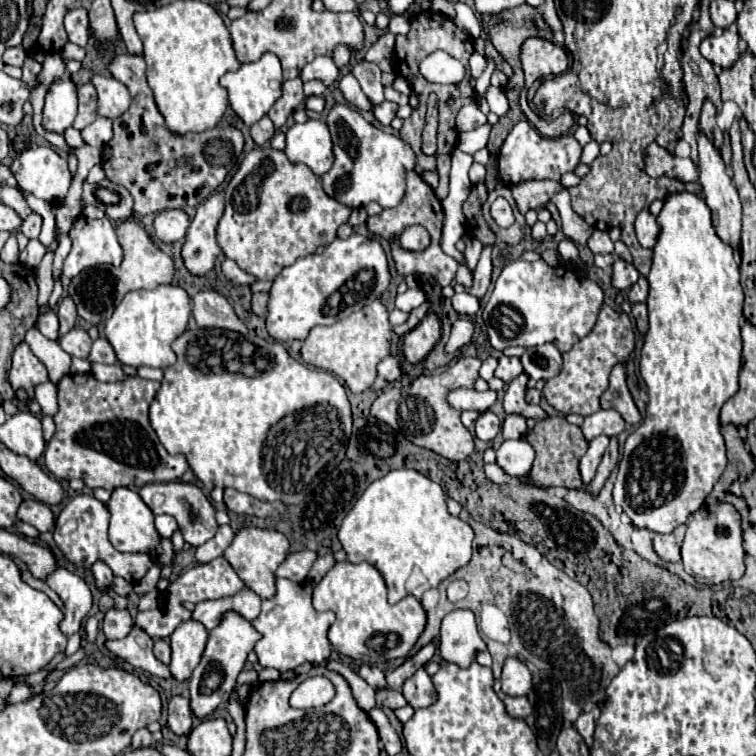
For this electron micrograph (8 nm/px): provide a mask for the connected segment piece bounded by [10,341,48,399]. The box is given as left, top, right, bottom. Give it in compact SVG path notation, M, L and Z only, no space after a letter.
M20 343L14 351L12 357L12 367L10 367L10 385L14 391L24 389L28 393L30 399L34 399L32 389L40 383L48 381L48 371L46 367L38 361L38 357L34 357L34 353L30 351L28 343Z

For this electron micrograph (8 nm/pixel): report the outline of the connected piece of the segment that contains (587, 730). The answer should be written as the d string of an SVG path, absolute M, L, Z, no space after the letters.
M597 708L590 712L583 712L578 719L576 719L576 723L574 723L574 727L578 729L578 733L584 737L584 741L588 743L588 747L592 745L592 735L594 735L594 725L596 725L598 718L600 717L600 708Z

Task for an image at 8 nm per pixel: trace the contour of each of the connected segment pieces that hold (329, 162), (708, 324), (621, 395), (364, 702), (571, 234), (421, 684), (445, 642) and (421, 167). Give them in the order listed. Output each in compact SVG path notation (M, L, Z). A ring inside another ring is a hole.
M318 119L294 123L286 133L286 155L292 163L308 165L314 175L324 175L334 165L328 125Z
M674 193L664 201L664 207L658 215L658 223L660 223L660 235L658 235L658 243L654 247L654 257L652 257L652 271L648 275L648 283L650 283L650 293L648 293L648 315L650 315L650 329L644 337L644 347L642 347L642 357L640 357L640 375L648 387L648 407L646 407L646 417L644 423L632 433L628 435L626 443L624 443L624 455L620 459L618 465L618 477L614 481L614 503L622 507L622 511L630 517L632 525L636 529L650 529L654 533L672 533L678 525L686 523L688 515L694 513L696 509L702 507L704 499L708 497L708 493L712 491L714 483L720 479L720 475L726 469L726 449L724 449L724 439L720 433L720 409L722 405L734 397L739 389L739 371L742 365L742 337L740 337L740 327L742 327L744 291L740 287L740 271L738 265L734 261L734 253L732 249L722 243L712 227L710 221L710 209L708 205L694 193Z
M614 365L610 373L610 385L602 393L600 403L602 403L602 409L616 409L628 425L638 425L642 419L626 387L626 367L624 365Z
M328 661L326 667L332 669L332 671L338 671L348 681L348 685L352 689L352 695L354 695L356 703L360 705L360 709L370 711L370 709L376 707L376 689L370 687L358 673L354 673L350 667L344 667L344 665L336 663L336 661Z
M568 191L556 193L554 205L558 207L560 217L562 217L562 233L564 233L570 241L574 241L576 245L586 245L594 229L592 229L582 217L578 217L578 215L574 213L574 209L572 209L572 205L570 205L570 195L568 195Z
M420 667L402 687L402 693L406 697L406 701L414 707L414 709L422 709L428 705L436 703L436 689L432 685L430 675L424 671L424 667Z
M456 609L448 613L442 619L440 629L442 659L460 667L468 667L476 661L476 655L480 651L486 651L486 643L478 633L476 615L470 609Z
M414 149L414 151L416 151L416 155L420 155L418 157L418 165L416 165L416 171L418 173L428 171L428 169L436 169L436 155L434 157L426 157L421 149Z

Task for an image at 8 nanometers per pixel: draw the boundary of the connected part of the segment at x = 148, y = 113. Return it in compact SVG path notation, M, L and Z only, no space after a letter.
M112 55L108 69L132 95L130 109L114 119L114 137L102 153L106 179L122 185L134 199L136 215L156 215L164 209L186 209L200 205L214 193L242 155L244 137L236 127L214 127L204 133L174 135L164 127L152 89L146 83L146 61L142 55Z

